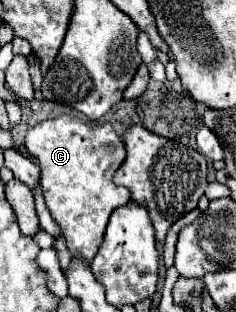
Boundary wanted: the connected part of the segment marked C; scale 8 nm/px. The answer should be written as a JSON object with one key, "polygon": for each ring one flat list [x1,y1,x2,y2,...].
{"polygon":[[62,114,30,128,26,134,26,148,38,158,46,206,54,222,62,228,66,246,72,254,90,262,102,242,112,210,132,200,128,190,118,190,118,186,112,184,114,172,126,158,122,138,108,122,90,126,80,118]]}

